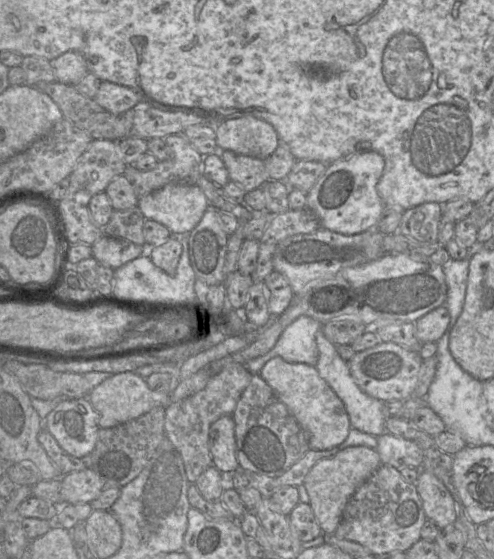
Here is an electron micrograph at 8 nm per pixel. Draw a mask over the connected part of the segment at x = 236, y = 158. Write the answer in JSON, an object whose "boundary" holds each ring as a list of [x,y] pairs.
{"boundary":[[[219,150],[219,156],[228,171],[230,181],[240,184],[246,192],[259,188],[270,180],[264,160]]]}

